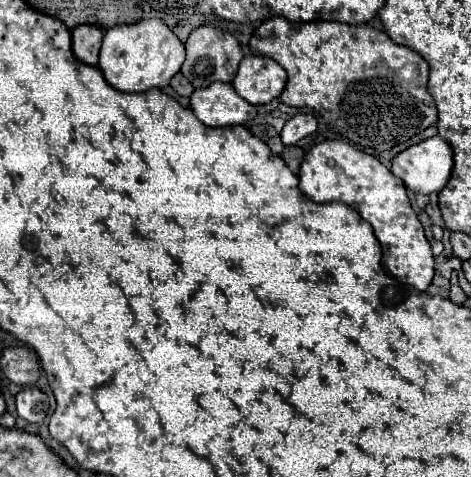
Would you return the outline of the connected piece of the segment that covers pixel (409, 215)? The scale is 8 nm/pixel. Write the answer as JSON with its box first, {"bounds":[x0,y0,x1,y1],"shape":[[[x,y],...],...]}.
{"bounds":[298,141,434,291],"shape":[[[324,141],[310,149],[300,165],[298,177],[302,193],[312,201],[342,201],[372,225],[384,253],[384,265],[400,283],[412,285],[418,291],[428,289],[434,277],[432,247],[424,235],[424,227],[418,221],[416,211],[410,205],[404,183],[396,179],[378,159],[344,141]]]}

